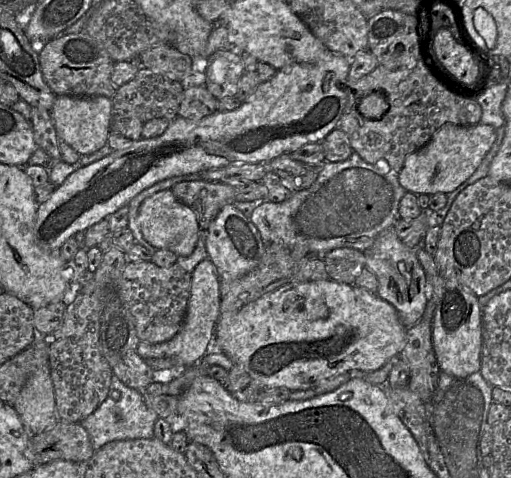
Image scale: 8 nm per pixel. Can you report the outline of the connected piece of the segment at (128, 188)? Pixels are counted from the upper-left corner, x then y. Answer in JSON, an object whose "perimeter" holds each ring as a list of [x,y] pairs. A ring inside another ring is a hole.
{"perimeter":[[[329,53],[327,58],[317,62],[288,65],[271,79],[261,83],[254,94],[235,110],[217,110],[198,120],[176,116],[162,135],[135,141],[123,150],[113,151],[103,159],[75,170],[56,187],[48,200],[38,205],[34,226],[36,243],[44,251],[59,251],[68,238],[107,219],[112,213],[128,205],[141,191],[159,181],[240,163],[264,164],[282,154],[291,154],[305,144],[321,143],[331,131],[338,128],[345,110],[350,60],[342,55]]]}

